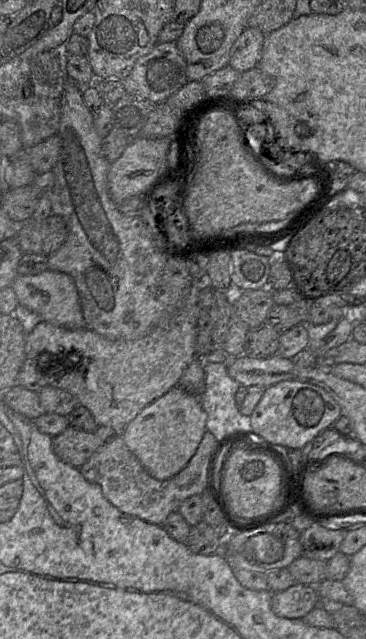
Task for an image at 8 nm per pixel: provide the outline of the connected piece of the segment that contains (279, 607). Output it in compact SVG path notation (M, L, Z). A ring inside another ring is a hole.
M295 584L272 594L273 612L287 619L302 619L319 604L320 597L313 585Z

